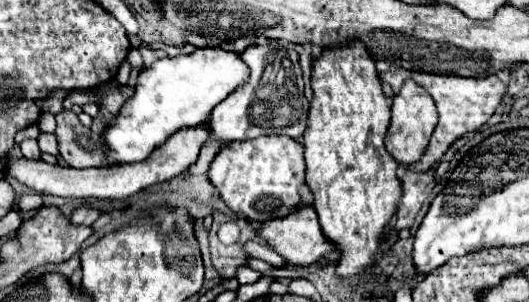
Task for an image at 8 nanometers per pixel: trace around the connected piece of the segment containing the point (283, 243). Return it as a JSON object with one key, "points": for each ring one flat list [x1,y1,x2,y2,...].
{"points":[[299,206,293,214,285,216,285,218,267,220,259,230,259,238,263,238,275,252,285,256,289,264,305,264,307,266,335,250,335,244,325,238,313,206]]}

